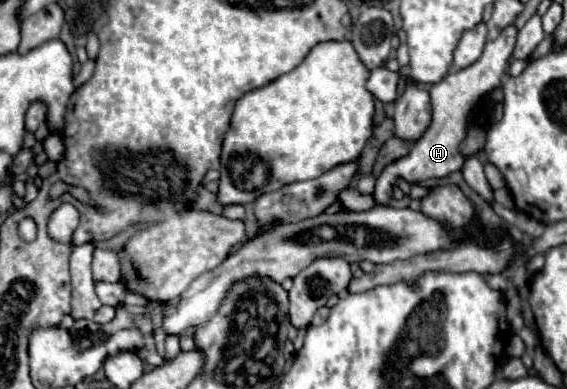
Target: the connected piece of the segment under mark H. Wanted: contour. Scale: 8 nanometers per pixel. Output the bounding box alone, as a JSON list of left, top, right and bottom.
[374,26,516,206]

